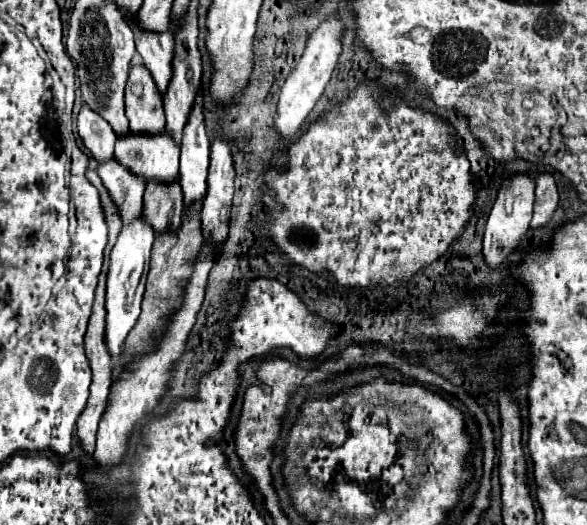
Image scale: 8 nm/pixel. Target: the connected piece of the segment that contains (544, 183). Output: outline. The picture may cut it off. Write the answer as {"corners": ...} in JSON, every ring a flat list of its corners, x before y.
{"corners":[[542,173,536,177,536,201,534,201,532,229,548,227,552,223,556,209,558,209,556,181,550,173]]}

